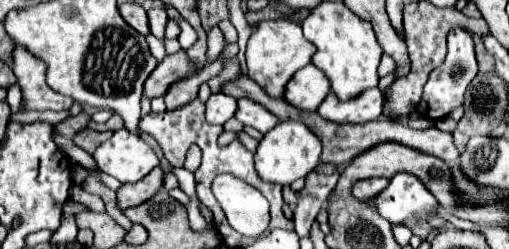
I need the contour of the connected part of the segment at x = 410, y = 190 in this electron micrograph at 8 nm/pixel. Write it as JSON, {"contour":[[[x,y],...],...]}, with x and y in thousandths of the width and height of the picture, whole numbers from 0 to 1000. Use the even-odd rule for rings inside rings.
{"contour":[[[804,695],[772,703],[764,751],[729,807],[764,896],[796,896],[804,880],[843,880],[859,847],[859,799],[843,759]]]}

